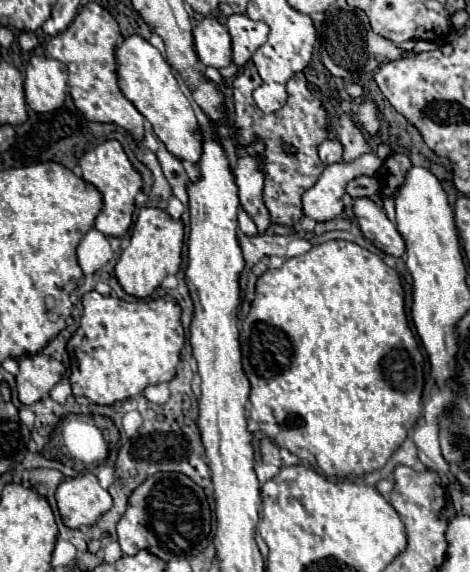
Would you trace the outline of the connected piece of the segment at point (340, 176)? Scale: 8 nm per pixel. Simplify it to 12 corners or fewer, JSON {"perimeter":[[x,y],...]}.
{"perimeter":[[373,152],[331,164],[303,194],[303,214],[329,222],[343,212],[349,180],[377,174]]}

